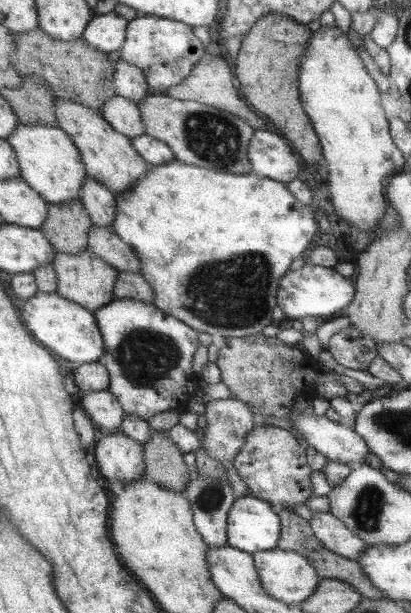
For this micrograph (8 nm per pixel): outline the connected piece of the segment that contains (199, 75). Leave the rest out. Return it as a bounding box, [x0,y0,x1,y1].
[166,54,266,129]

